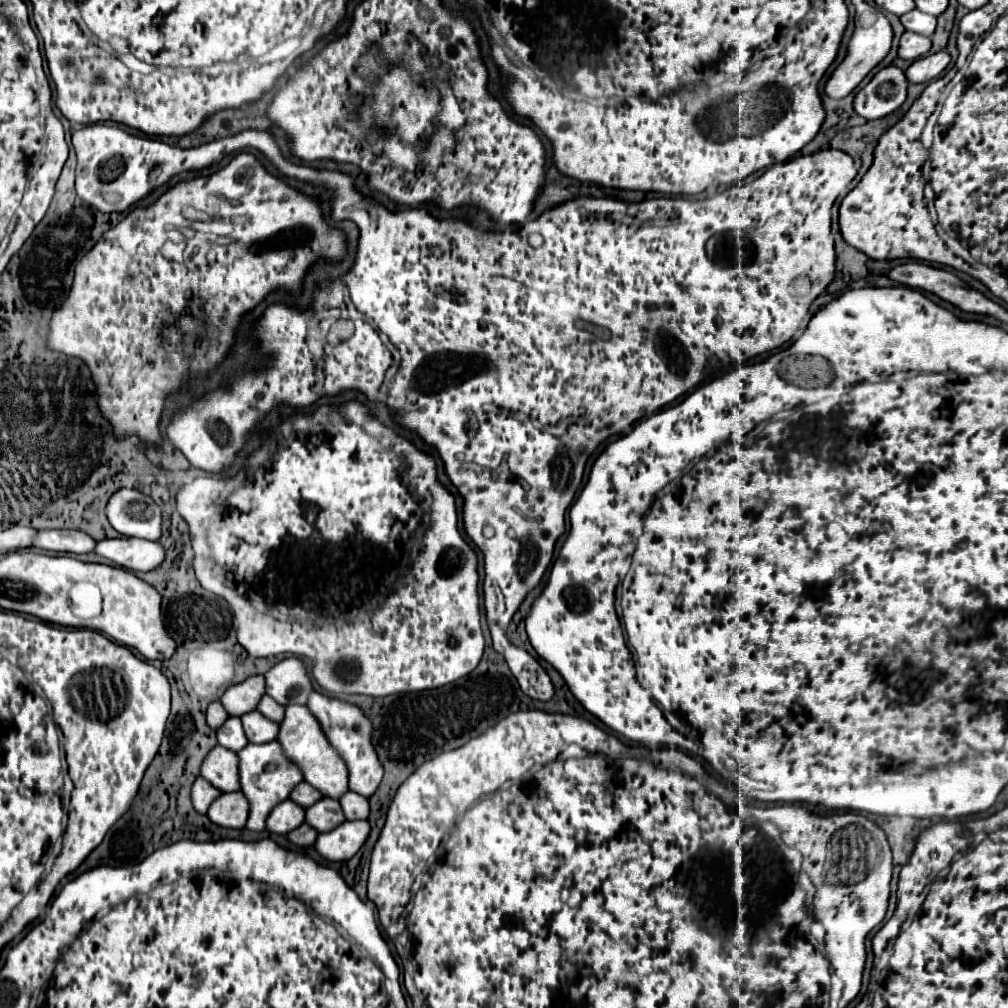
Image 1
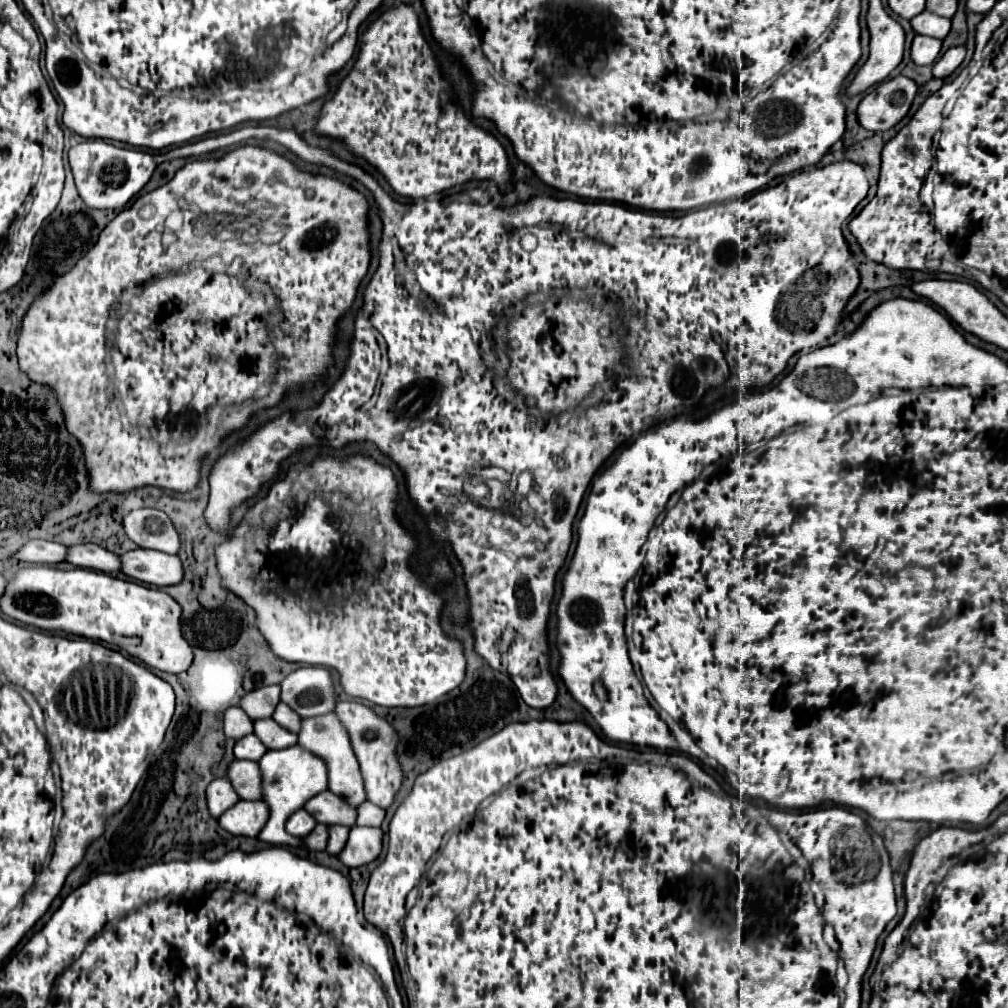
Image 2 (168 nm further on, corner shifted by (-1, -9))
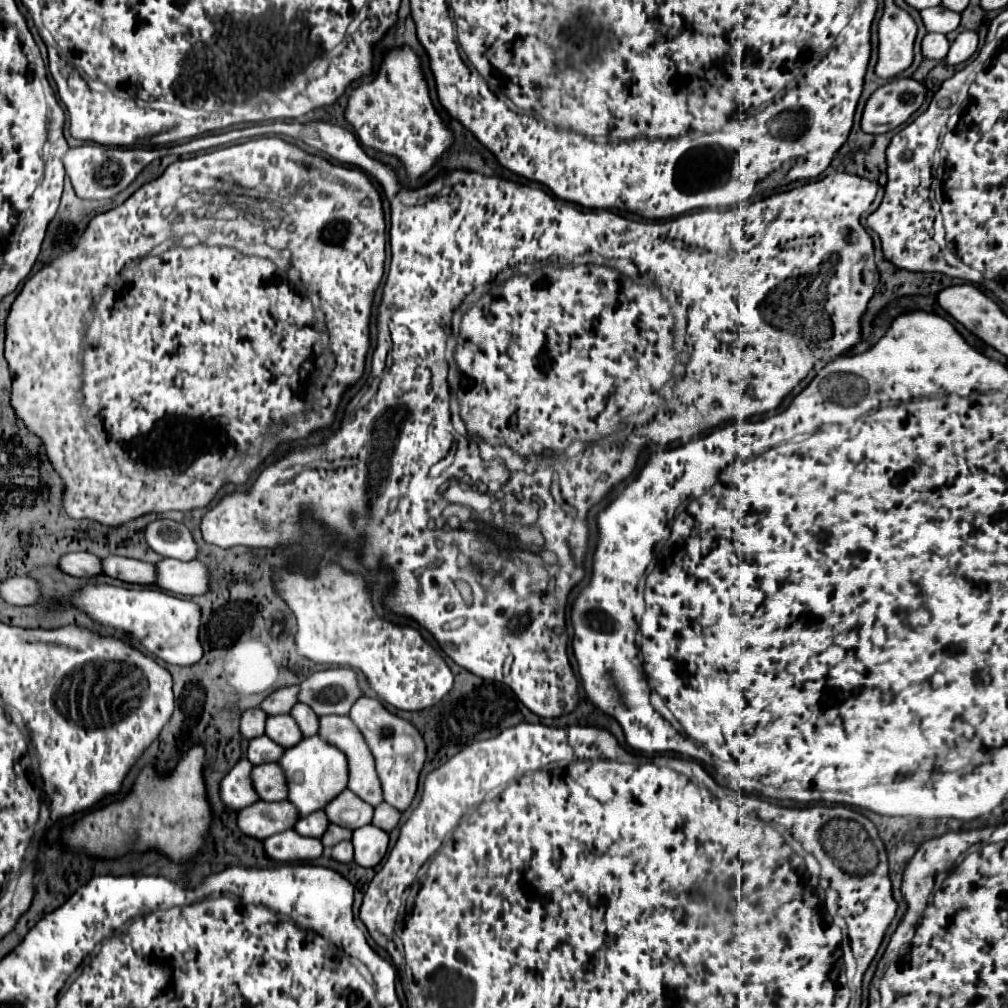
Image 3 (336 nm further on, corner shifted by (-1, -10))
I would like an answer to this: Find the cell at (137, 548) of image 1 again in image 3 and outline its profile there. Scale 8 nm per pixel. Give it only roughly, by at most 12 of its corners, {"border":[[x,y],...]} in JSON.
{"border":[[164,559],[158,587],[196,597],[210,591],[210,571],[198,559]]}

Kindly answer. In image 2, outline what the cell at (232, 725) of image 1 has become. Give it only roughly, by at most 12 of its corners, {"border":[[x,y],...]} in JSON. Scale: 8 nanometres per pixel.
{"border":[[254,734],[236,740],[236,758],[258,760],[266,752]]}

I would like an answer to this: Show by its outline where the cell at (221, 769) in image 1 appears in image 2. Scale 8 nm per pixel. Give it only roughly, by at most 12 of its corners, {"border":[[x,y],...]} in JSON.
{"border":[[232,760],[226,778],[242,800],[260,798],[258,762]]}

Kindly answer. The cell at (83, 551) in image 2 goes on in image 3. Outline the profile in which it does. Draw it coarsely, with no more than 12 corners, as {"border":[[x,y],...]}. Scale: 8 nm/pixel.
{"border":[[106,557],[104,573],[124,583],[156,585],[152,563]]}

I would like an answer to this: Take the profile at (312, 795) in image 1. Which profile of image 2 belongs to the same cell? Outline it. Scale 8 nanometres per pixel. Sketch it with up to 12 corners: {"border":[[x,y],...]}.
{"border":[[324,790],[304,810],[322,824],[354,826],[356,808]]}

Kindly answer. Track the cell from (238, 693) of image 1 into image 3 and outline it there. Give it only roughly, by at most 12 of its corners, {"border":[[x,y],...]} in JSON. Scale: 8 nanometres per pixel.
{"border":[[298,685],[282,687],[260,705],[268,715],[290,713]]}

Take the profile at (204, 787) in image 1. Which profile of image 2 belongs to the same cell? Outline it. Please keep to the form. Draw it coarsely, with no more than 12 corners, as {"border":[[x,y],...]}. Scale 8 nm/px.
{"border":[[226,778],[206,788],[206,806],[212,818],[240,800]]}

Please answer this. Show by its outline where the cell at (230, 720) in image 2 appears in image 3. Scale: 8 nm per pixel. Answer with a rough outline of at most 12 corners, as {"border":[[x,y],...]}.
{"border":[[258,707],[244,711],[240,733],[246,739],[264,735],[268,715]]}

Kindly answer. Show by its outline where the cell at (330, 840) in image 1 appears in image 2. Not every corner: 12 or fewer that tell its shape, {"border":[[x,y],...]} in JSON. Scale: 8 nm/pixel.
{"border":[[380,828],[350,830],[338,860],[364,866],[382,850]]}

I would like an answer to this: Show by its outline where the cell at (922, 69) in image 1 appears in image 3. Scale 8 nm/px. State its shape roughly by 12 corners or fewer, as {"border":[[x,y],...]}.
{"border":[[962,31],[946,63],[968,61],[978,49],[978,31]]}

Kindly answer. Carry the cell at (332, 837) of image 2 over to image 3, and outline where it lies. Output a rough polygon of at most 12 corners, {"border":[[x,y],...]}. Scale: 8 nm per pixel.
{"border":[[340,841],[332,847],[332,857],[340,863],[354,859],[350,841]]}

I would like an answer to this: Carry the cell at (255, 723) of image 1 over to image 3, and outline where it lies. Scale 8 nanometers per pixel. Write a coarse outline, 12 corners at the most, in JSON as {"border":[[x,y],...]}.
{"border":[[290,715],[268,717],[266,735],[286,749],[302,739]]}

